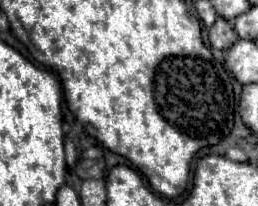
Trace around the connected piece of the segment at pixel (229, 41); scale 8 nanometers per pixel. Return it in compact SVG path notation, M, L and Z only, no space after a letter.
M217 18L215 24L209 28L209 42L217 50L229 50L237 40L239 40L239 36L231 28L231 24L223 18Z

